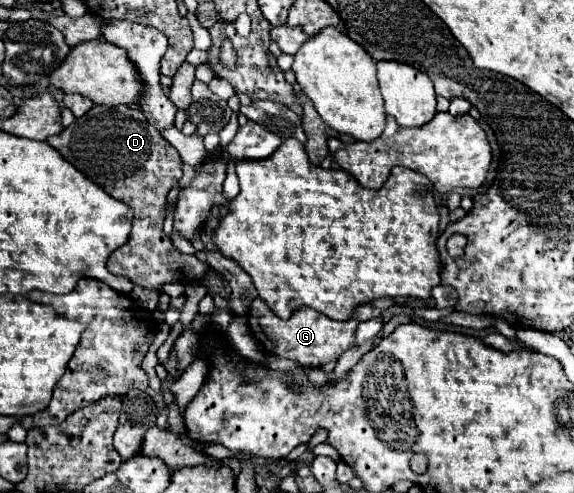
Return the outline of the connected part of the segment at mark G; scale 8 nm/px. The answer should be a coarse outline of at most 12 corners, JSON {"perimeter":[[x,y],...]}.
{"perimeter":[[256,298],[248,326],[268,354],[308,368],[354,346],[354,310],[336,322],[308,306],[282,320]]}

